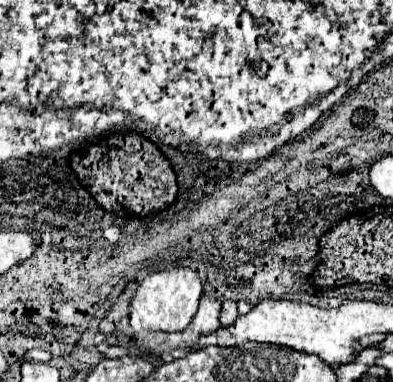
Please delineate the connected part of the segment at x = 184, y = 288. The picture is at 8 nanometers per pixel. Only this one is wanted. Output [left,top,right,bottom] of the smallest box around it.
[130,267,202,333]

